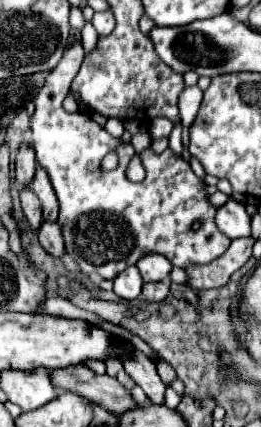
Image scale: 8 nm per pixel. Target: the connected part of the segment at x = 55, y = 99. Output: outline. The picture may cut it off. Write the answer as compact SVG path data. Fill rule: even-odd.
M75 43L65 51L45 85L39 89L35 113L31 117L37 163L49 173L59 199L57 223L65 237L67 255L79 265L81 273L97 273L103 279L115 279L123 269L135 265L149 253L159 253L181 269L187 269L189 265L207 265L221 257L231 245L231 239L217 229L217 207L211 205L205 183L191 171L181 155L175 155L171 149L165 149L163 153L145 149L141 159L147 177L141 183L131 183L125 177L127 163L135 153L131 143L123 143L109 135L107 129L97 125L87 113L69 113L63 109L63 99L81 67L83 55L81 43ZM111 151L119 155L119 165L117 169L103 173L99 171L101 159ZM197 219L201 221L201 227L193 231L191 225Z

